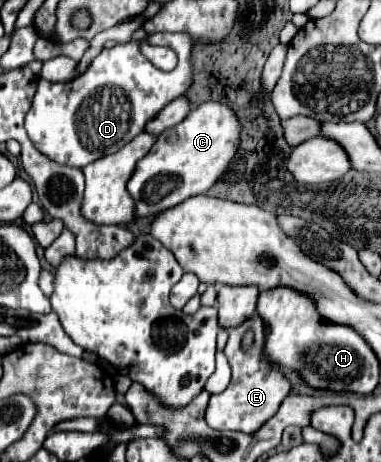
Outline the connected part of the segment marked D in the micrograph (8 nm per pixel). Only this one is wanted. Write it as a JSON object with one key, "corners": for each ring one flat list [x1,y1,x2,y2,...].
{"corners":[[157,33,149,37,151,45,165,45,177,53,177,67,173,71,161,71,157,69,151,61,147,61,141,51,139,43,131,41,125,45,117,45,113,49,103,49,101,55,91,63,89,71,83,73,81,77,75,77,73,81,67,83,49,83,45,79,39,81,31,111,25,115,25,129,29,139,33,141,35,149,43,153,45,157,53,159,59,165,69,165,69,167,85,167,109,153,119,151,123,145,127,145,133,137,137,137,149,119,157,115,167,103,171,103,175,97,183,95,189,85,191,85,191,37,185,33]]}

